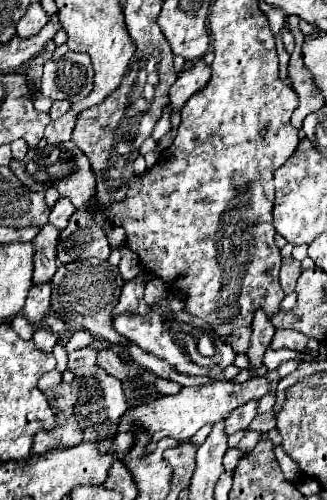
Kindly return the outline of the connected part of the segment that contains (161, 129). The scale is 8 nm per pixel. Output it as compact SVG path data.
M167 106L165 112L163 112L163 116L161 116L161 122L157 122L157 126L155 126L155 130L153 130L151 136L155 140L161 140L169 130L171 130L171 108Z

